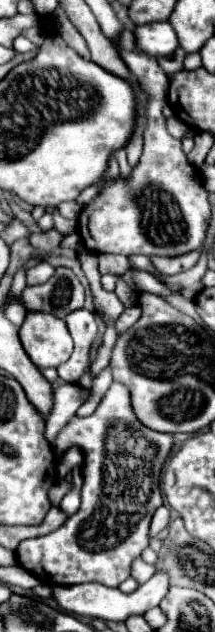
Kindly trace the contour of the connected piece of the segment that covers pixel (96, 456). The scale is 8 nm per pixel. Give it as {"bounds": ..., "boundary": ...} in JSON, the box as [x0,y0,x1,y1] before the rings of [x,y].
{"bounds":[16,381,174,587],"boundary":[[[118,381],[110,385],[98,407],[106,407],[102,429],[98,429],[96,409],[90,417],[74,417],[52,444],[56,456],[65,452],[65,442],[68,447],[78,445],[84,451],[80,509],[54,533],[26,539],[16,549],[18,563],[40,583],[74,585],[94,581],[118,587],[130,577],[134,557],[140,557],[150,545],[150,521],[162,505],[158,475],[174,445],[174,435],[146,429],[134,417],[128,387]]]}

